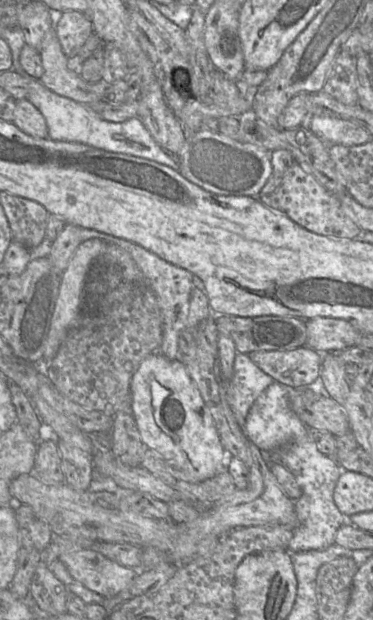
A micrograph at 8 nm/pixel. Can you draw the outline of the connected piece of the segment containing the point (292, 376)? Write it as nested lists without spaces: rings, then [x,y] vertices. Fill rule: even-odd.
[[[303,346],[291,351],[255,351],[250,359],[275,381],[303,388],[320,378],[323,354]]]

